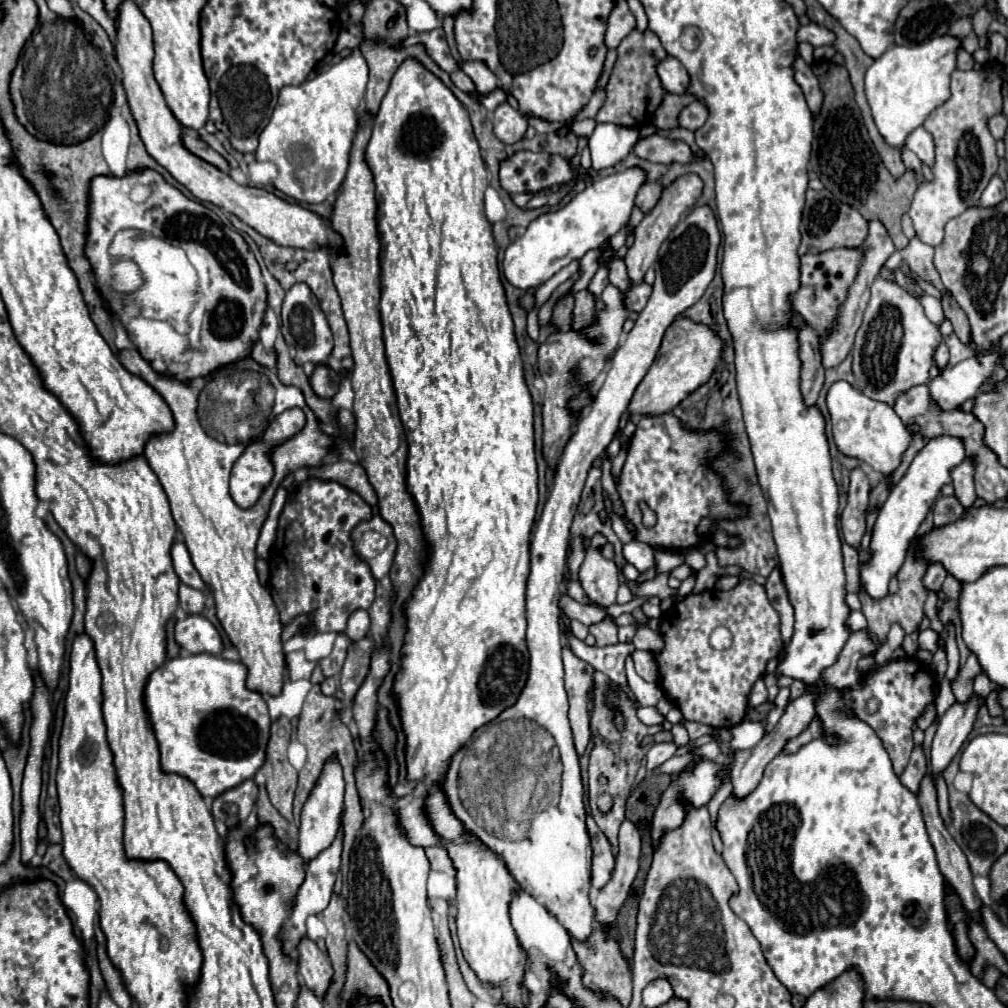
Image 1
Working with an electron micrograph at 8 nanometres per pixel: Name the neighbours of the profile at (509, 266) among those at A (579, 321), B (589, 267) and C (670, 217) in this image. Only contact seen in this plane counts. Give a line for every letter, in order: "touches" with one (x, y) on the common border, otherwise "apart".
A: apart
B: touches (588, 250)
C: touches (629, 215)

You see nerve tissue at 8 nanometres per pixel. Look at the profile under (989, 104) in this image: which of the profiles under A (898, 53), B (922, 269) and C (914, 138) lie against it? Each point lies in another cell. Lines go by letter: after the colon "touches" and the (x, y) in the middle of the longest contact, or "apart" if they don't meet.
A: touches (945, 101)
B: touches (924, 243)
C: touches (933, 142)

